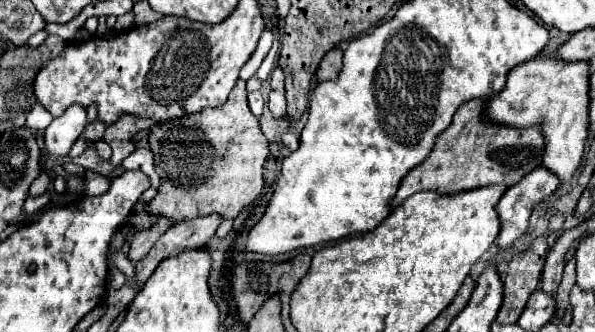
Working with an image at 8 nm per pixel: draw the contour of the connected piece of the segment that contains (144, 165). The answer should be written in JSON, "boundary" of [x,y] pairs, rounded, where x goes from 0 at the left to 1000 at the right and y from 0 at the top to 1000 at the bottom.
{"boundary":[[[227,449],[224,467],[217,467],[210,479],[210,509],[234,509],[240,515],[250,545],[254,545],[254,560],[266,569],[269,557],[269,533],[261,515],[261,497],[257,497],[257,461],[250,449]]]}

